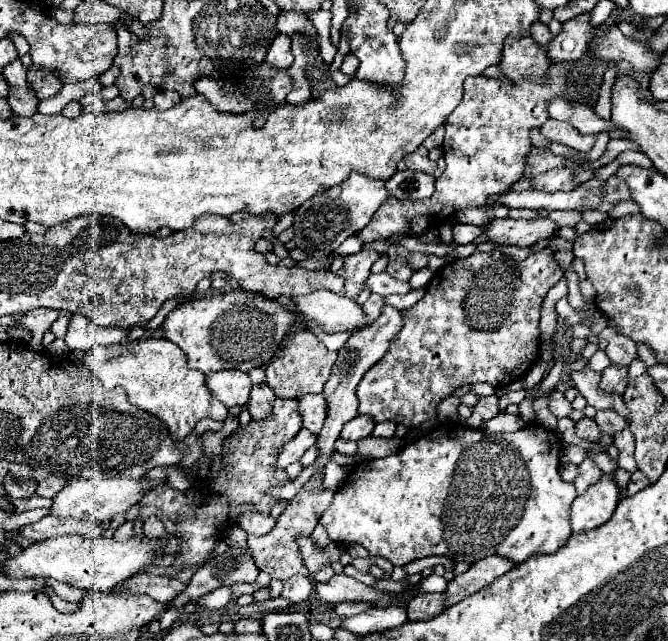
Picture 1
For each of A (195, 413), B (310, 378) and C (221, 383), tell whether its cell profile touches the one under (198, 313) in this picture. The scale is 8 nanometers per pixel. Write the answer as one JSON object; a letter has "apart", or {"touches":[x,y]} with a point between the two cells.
{"A":{"touches":[185,355]},"B":{"touches":[276,354]},"C":{"touches":[227,369]}}

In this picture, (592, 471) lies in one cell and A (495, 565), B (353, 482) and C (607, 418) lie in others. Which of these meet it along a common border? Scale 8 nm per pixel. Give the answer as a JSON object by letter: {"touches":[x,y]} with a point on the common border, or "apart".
{"A":"apart","B":{"touches":[575,488]},"C":"apart"}

